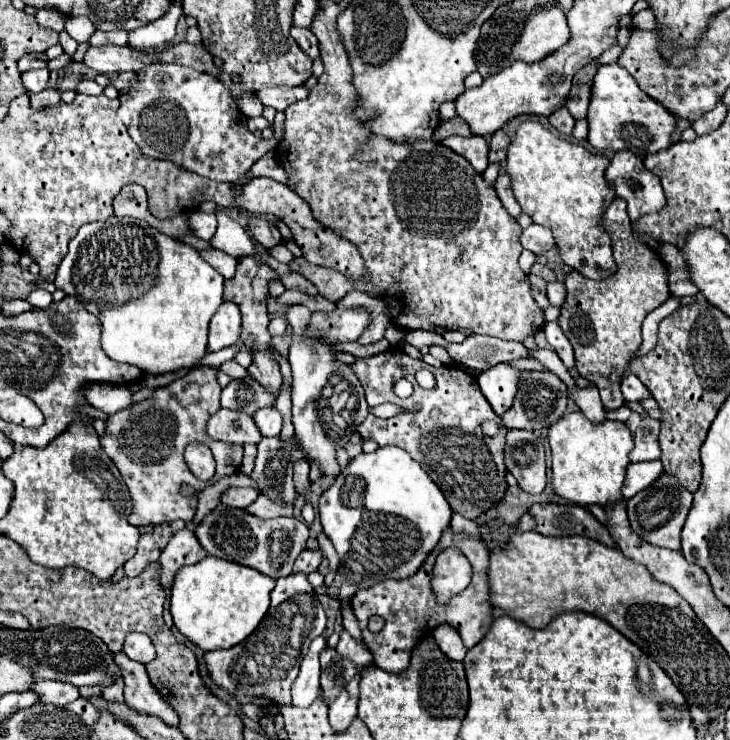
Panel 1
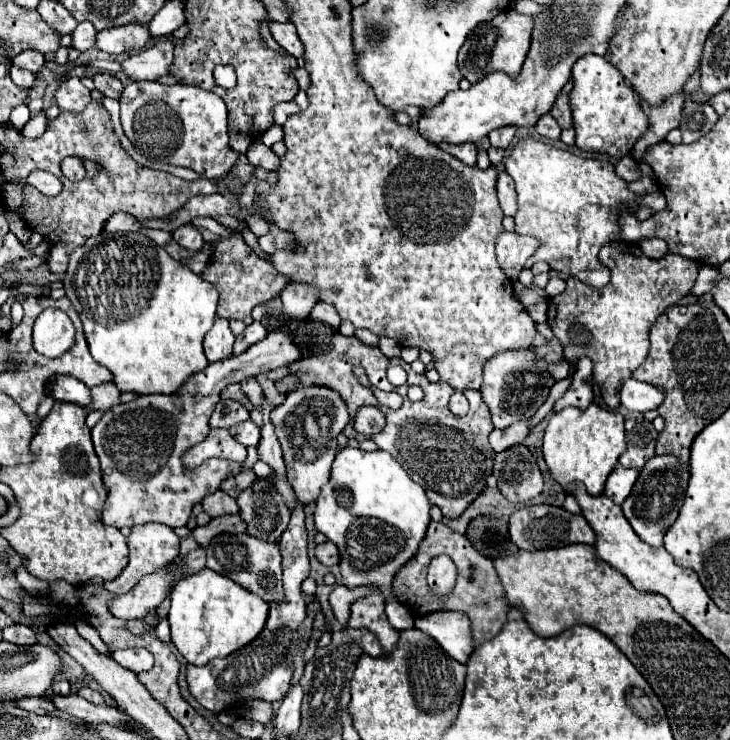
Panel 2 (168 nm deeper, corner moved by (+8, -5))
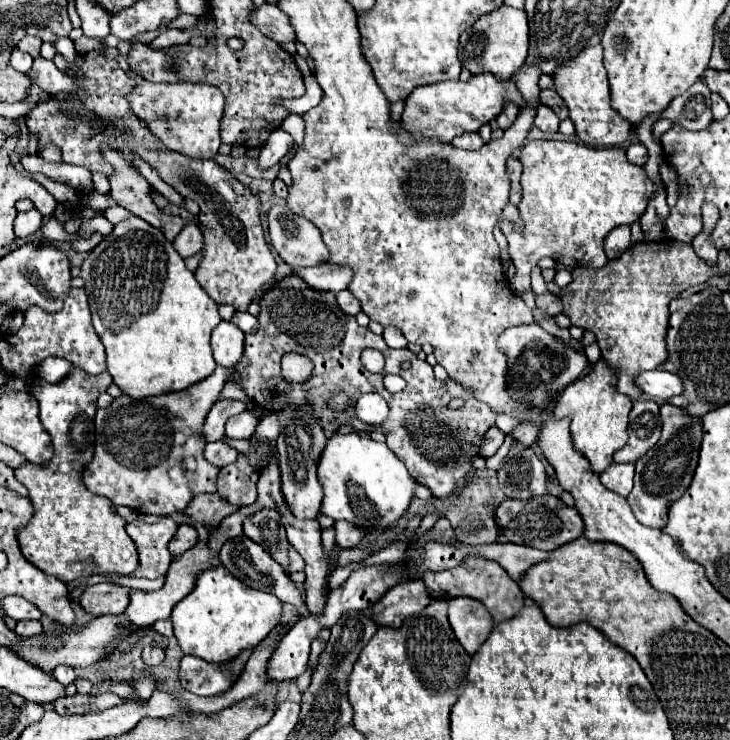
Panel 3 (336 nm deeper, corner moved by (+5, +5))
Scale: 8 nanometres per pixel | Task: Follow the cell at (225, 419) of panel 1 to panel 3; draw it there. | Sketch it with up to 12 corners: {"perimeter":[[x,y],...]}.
{"perimeter":[[209,442],[203,456],[213,466],[233,464],[239,452],[225,442]]}

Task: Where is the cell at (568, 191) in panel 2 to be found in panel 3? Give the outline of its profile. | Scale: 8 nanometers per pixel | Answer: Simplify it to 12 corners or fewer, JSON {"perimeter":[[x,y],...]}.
{"perimeter":[[521,148],[525,227],[500,222],[529,288],[543,256],[603,268],[609,230],[657,184],[623,148]]}

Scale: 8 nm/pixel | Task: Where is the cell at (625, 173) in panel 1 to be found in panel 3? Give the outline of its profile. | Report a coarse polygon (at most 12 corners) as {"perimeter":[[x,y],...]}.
{"perimeter":[[641,142],[627,148],[627,158],[637,166],[647,162],[647,148]]}

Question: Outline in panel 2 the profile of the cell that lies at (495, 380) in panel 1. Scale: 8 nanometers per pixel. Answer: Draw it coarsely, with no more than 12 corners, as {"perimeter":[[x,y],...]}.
{"perimeter":[[530,350],[484,366],[482,400],[496,428],[532,418],[554,378]]}

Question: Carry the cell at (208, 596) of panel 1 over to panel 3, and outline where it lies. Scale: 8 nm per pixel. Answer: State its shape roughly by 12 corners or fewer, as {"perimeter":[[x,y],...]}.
{"perimeter":[[223,566],[173,608],[183,654],[223,664],[259,646],[283,602]]}

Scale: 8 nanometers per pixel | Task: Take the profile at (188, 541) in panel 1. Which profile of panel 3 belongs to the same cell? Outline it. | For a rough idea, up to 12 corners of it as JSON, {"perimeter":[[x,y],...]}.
{"perimeter":[[87,586],[79,604],[93,616],[121,614],[129,588]]}

